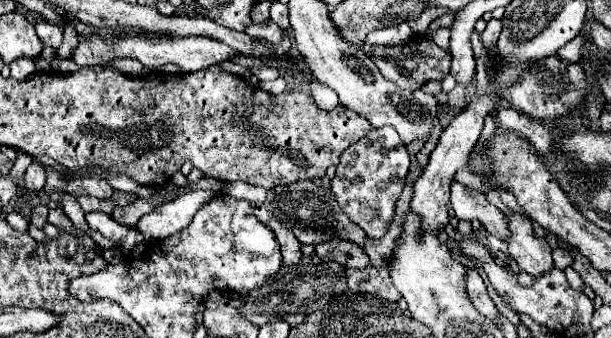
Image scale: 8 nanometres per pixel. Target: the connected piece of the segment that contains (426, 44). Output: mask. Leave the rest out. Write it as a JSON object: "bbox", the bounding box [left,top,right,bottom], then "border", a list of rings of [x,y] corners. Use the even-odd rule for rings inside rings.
{"bbox":[367,35,451,91],"border":[[[415,35],[411,41],[407,41],[407,43],[403,43],[403,45],[393,45],[393,47],[389,47],[389,45],[373,45],[373,51],[367,53],[367,57],[377,65],[377,69],[381,71],[381,75],[383,75],[385,79],[397,83],[397,85],[399,85],[401,89],[405,89],[405,91],[417,91],[417,89],[421,89],[421,87],[423,87],[427,81],[431,81],[431,79],[439,79],[439,81],[441,81],[441,79],[449,73],[449,67],[451,67],[451,53],[445,51],[445,49],[441,49],[441,47],[437,47],[431,39],[421,37],[421,35]],[[385,57],[393,57],[395,61],[399,61],[399,65],[407,67],[407,69],[411,71],[411,79],[405,79],[405,77],[399,73],[397,65],[395,65],[393,61],[387,61]]]}

